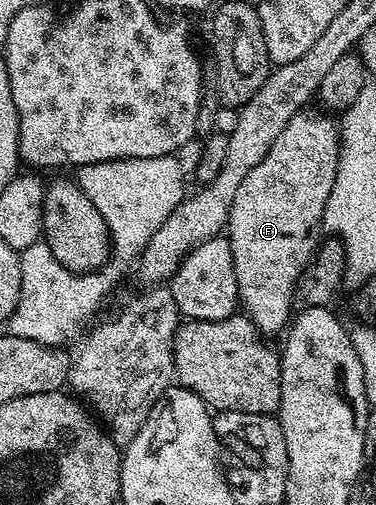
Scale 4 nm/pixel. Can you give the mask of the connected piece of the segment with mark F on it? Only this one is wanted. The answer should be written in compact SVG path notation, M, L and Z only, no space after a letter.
M301 111L286 123L282 135L274 139L266 159L242 179L234 203L230 207L226 236L234 255L234 275L240 292L239 304L243 312L254 322L261 334L283 334L289 328L293 316L292 297L297 296L300 277L308 268L318 249L324 223L326 199L334 187L340 158L340 130L331 116Z

